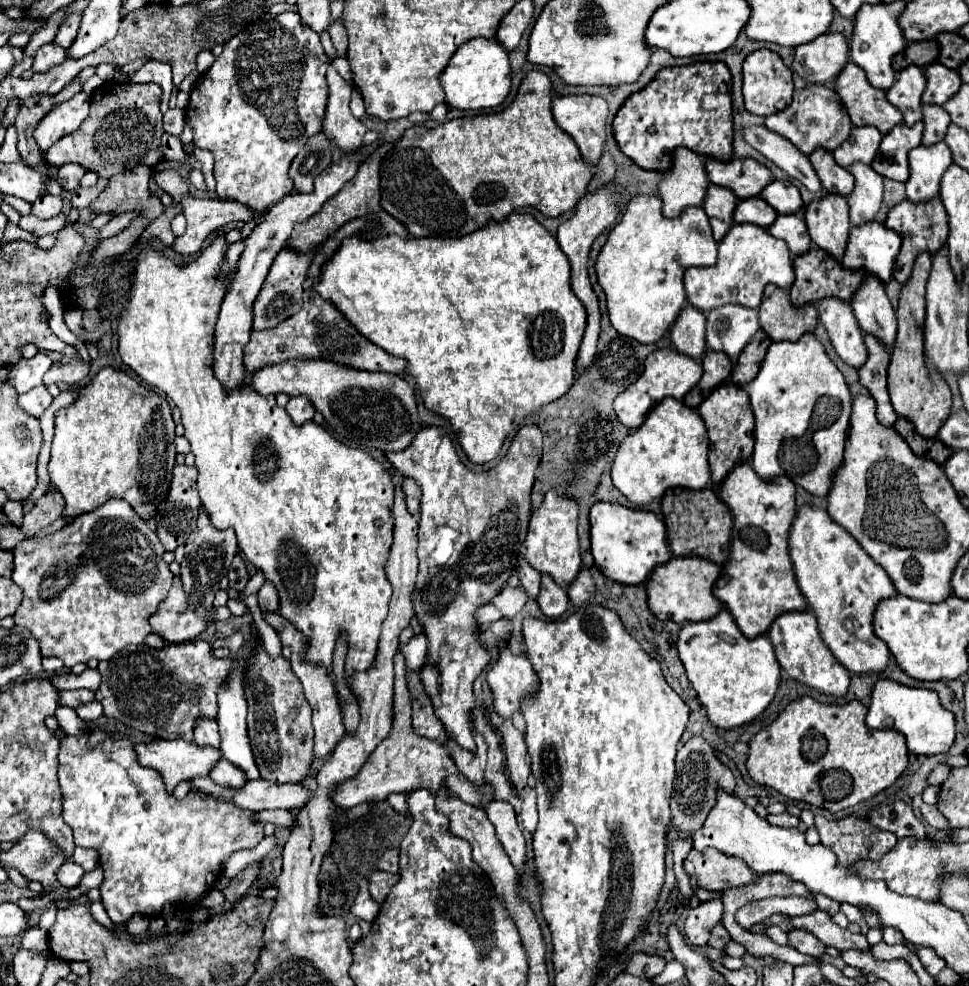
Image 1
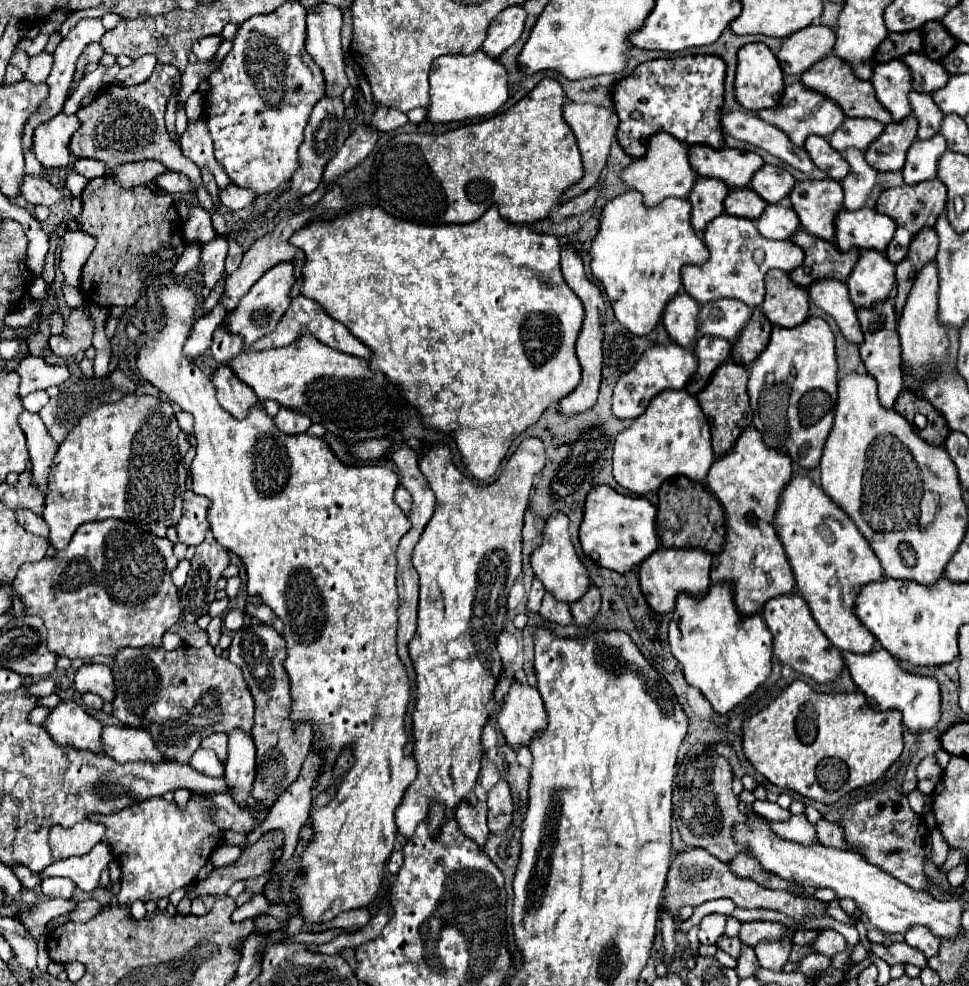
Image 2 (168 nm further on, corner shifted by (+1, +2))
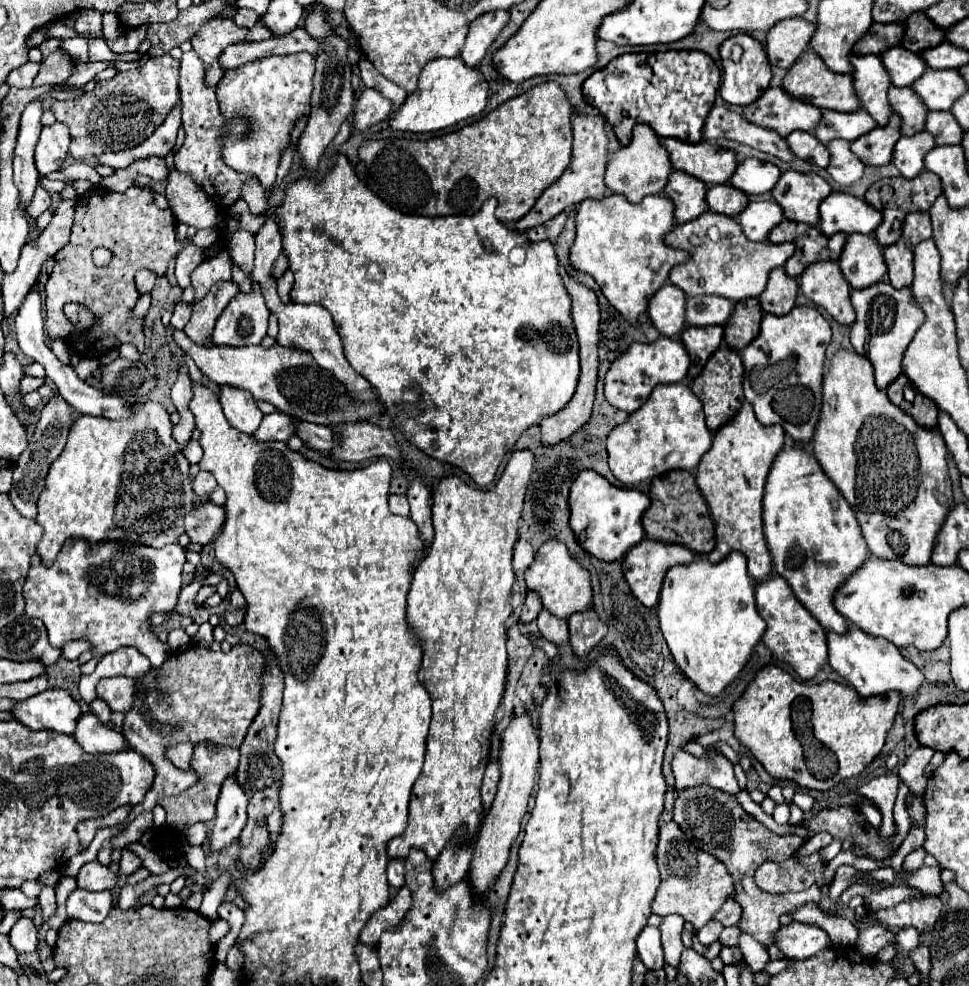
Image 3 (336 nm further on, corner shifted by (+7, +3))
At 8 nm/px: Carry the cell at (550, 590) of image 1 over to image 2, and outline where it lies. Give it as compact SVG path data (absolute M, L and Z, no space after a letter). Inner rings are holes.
M549 592L543 598L543 604L541 604L539 614L541 614L543 620L549 620L549 622L555 622L555 624L561 624L561 626L567 626L573 620L571 618L569 604L563 604L563 602L553 600L553 596Z

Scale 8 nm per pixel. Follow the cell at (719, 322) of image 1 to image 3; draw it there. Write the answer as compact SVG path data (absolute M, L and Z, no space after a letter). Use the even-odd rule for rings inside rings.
M689 297L687 299L687 325L693 327L709 327L709 325L725 325L735 309L735 303L725 297Z

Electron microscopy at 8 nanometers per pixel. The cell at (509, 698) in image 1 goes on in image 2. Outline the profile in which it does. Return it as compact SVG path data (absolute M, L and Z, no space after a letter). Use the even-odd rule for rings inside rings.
M513 682L509 694L505 696L503 710L499 712L499 726L501 726L501 732L505 736L505 742L513 750L517 750L521 746L529 748L533 738L547 728L547 712L543 708L543 700L541 700L539 690L533 688L533 686L523 686L519 682Z

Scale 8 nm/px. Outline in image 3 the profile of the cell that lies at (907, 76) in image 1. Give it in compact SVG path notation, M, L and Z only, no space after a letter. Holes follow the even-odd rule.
M851 55L851 65L855 67L855 91L861 107L871 113L877 125L885 125L891 117L891 105L887 91L891 87L891 77L875 55Z

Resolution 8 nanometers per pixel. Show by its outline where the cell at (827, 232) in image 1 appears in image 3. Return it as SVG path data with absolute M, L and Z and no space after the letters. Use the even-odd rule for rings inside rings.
M789 169L781 175L771 193L783 207L785 219L815 227L819 223L819 205L831 195L831 191L831 185L817 173L799 173Z

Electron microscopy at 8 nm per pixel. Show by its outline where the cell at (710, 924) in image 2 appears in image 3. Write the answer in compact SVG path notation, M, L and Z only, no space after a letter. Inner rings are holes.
M711 919L711 921L705 923L701 929L697 929L695 935L697 935L697 939L699 939L703 945L709 945L709 943L713 943L713 941L719 939L721 931L723 931L723 925L721 925L719 921Z

